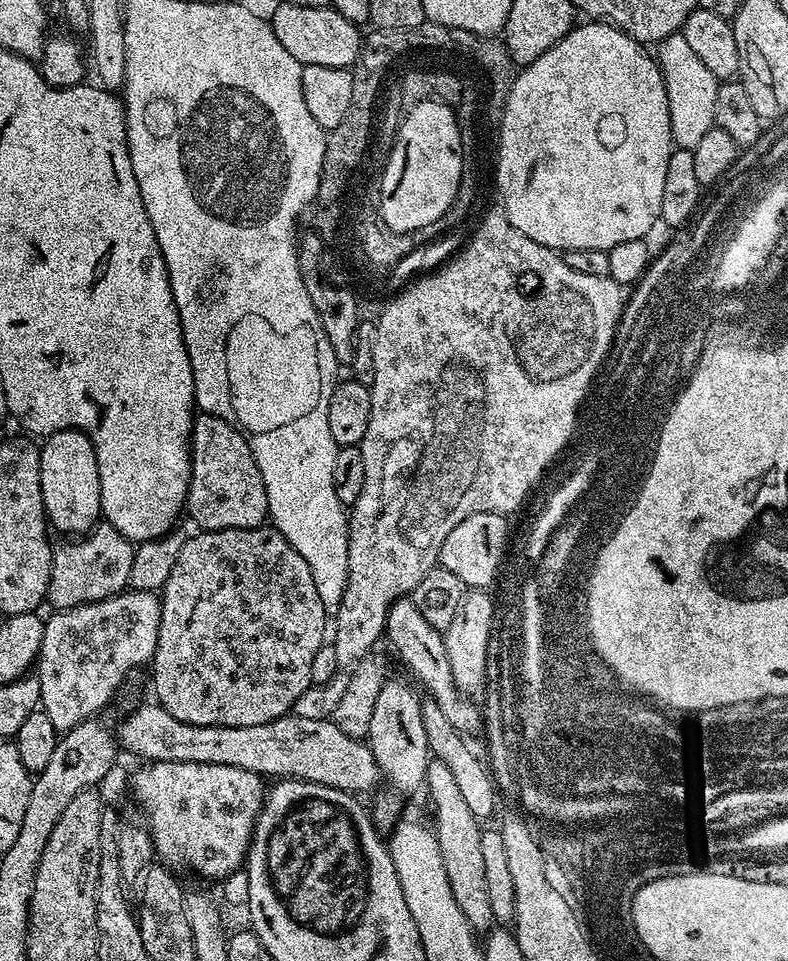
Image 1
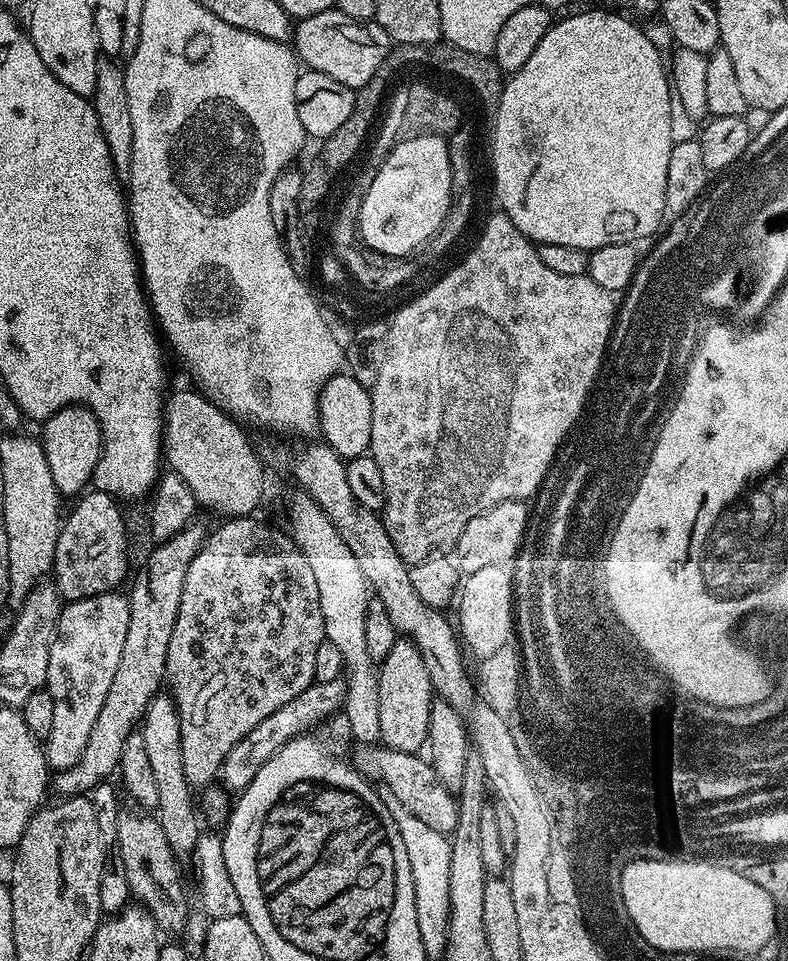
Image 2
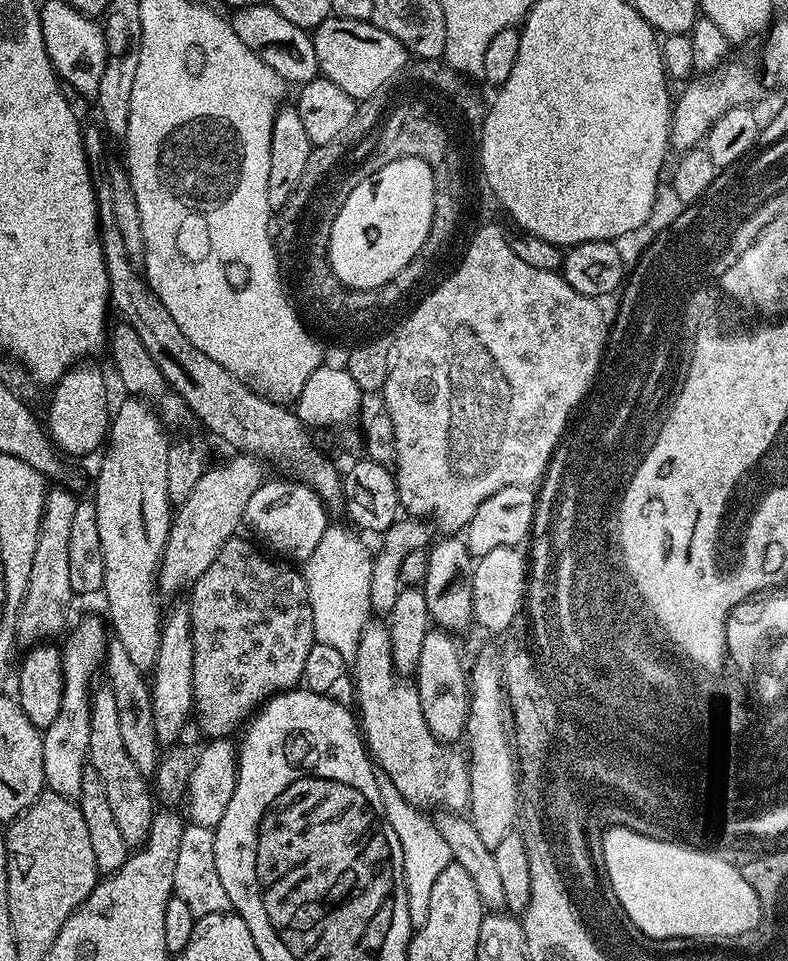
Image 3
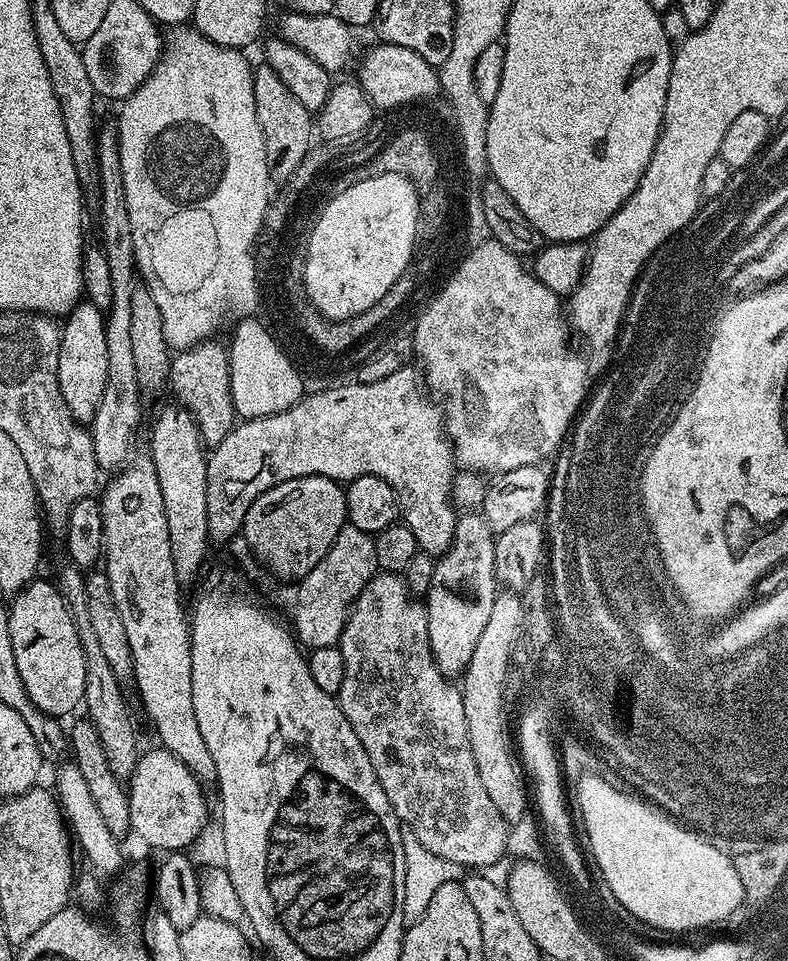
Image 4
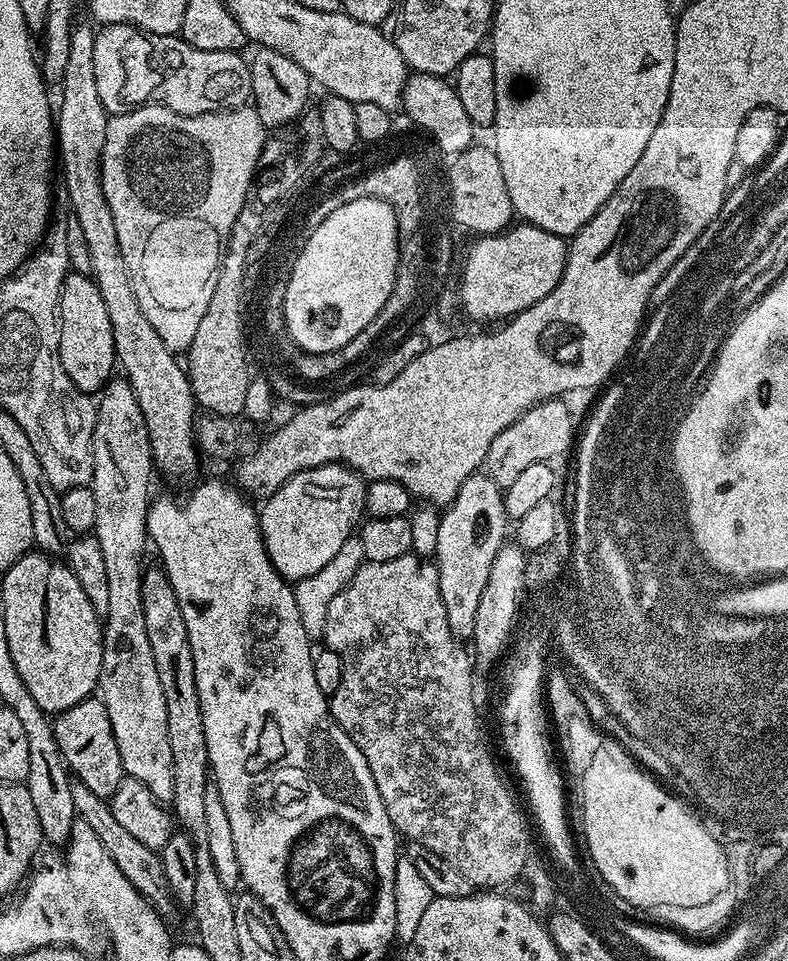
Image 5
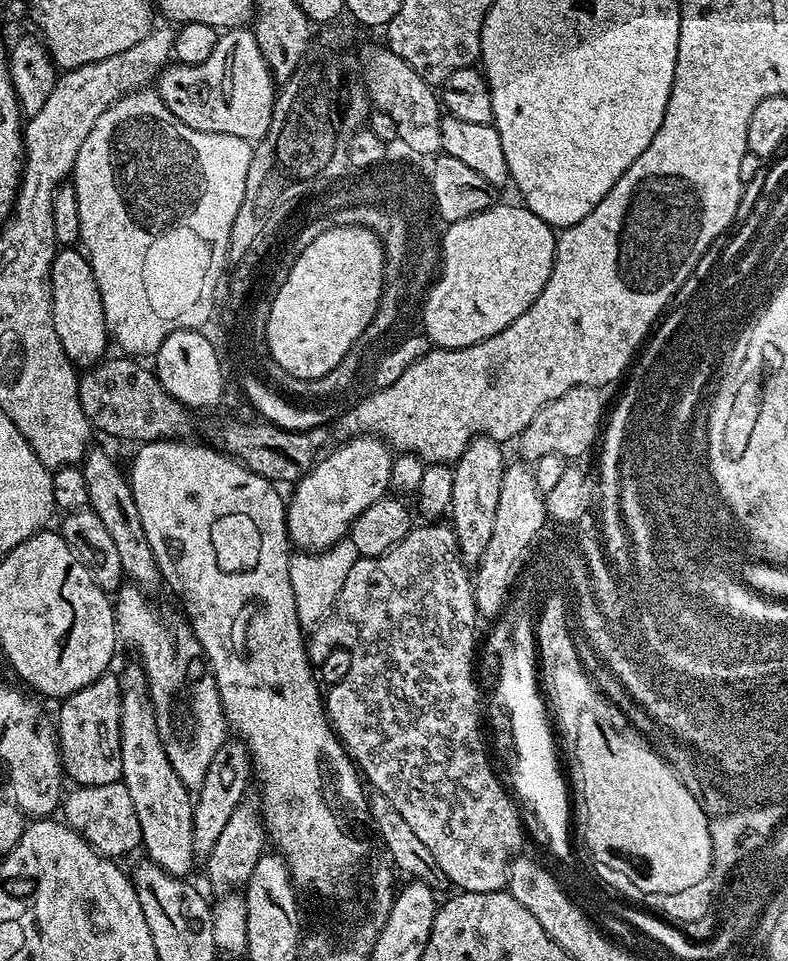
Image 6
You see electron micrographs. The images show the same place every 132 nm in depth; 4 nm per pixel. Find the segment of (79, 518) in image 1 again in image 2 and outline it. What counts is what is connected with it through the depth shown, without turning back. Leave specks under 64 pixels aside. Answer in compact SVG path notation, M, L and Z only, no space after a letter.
M72 404L69 408L58 410L49 420L43 421L42 428L44 453L46 462L50 462L54 486L60 491L61 497L79 497L93 483L100 452L104 449L104 436L100 433L98 418L94 418L89 408Z

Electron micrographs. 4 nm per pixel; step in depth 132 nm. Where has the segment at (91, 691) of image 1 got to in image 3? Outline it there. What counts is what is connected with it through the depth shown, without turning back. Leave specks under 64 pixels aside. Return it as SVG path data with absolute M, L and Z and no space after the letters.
M84 616L63 637L62 670L64 671L64 689L62 690L62 710L58 718L43 729L42 766L47 791L57 792L60 796L79 797L82 790L82 774L88 764L90 750L90 685L92 672L98 672L104 663L104 652L110 639L105 621L96 616Z

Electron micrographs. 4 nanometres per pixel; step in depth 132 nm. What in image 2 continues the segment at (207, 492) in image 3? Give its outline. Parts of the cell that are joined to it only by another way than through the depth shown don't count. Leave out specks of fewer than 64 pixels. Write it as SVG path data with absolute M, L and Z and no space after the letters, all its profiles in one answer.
M196 524L188 525L174 538L161 541L147 558L142 570L133 577L132 588L128 590L130 606L130 622L127 624L125 645L122 646L121 657L118 667L114 672L113 681L110 682L109 693L99 710L98 718L95 719L94 727L90 732L90 740L79 761L65 771L56 772L54 776L54 788L61 793L61 797L79 796L91 793L95 784L109 779L119 769L122 746L126 738L134 731L149 706L153 697L159 695L165 681L166 653L170 646L170 637L173 634L175 619L178 616L178 607L181 605L182 587L186 580L186 573L190 568L194 555L197 554L201 544L206 539L205 529L200 529Z

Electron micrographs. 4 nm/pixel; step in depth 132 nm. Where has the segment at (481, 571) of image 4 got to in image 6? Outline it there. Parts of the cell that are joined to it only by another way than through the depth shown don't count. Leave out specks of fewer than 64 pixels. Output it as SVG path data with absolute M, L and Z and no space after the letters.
M476 436L452 468L453 498L450 527L456 534L459 553L468 566L475 565L482 558L490 542L490 534L494 530L494 514L498 514L498 494L506 467L504 452L500 448L503 447L488 436Z

